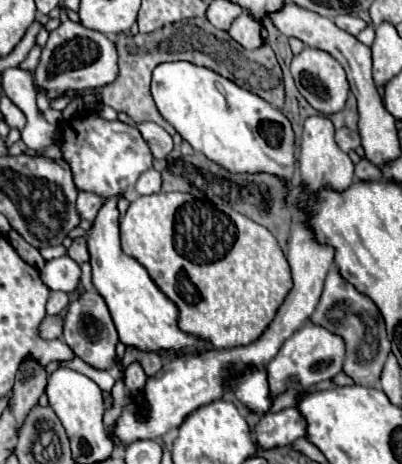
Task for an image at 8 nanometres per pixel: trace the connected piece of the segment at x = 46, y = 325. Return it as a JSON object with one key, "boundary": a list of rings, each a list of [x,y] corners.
{"boundary":[[[46,315],[46,317],[42,319],[42,325],[38,327],[40,337],[42,337],[42,339],[58,339],[58,337],[62,337],[62,323],[64,323],[62,315],[58,315],[58,317]]]}

